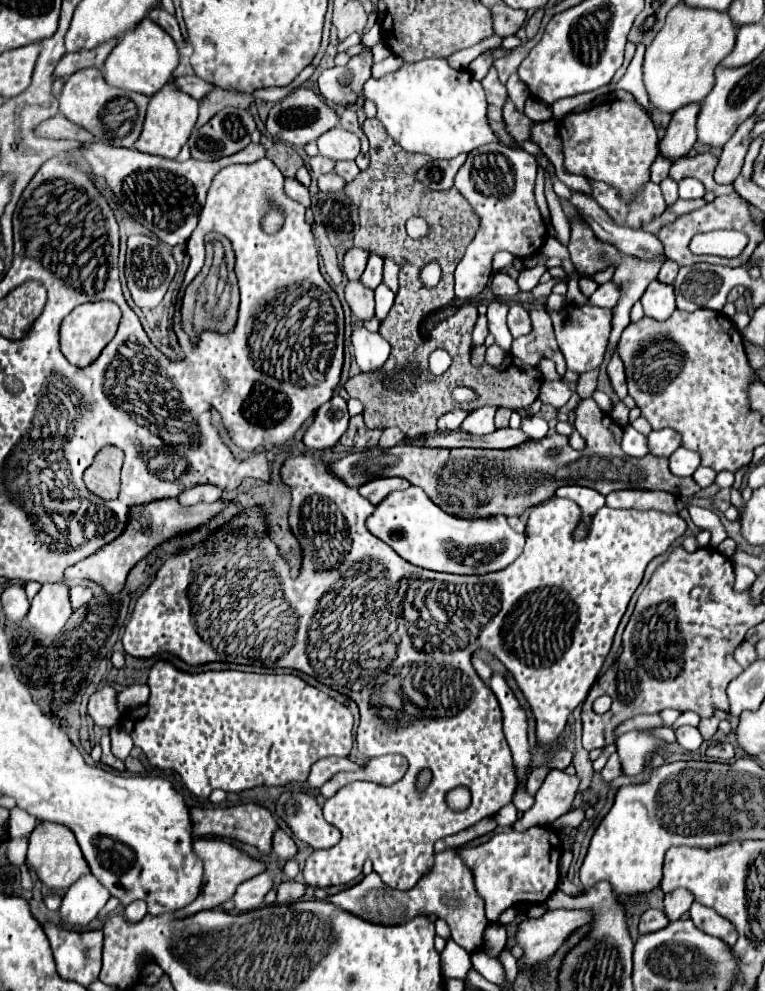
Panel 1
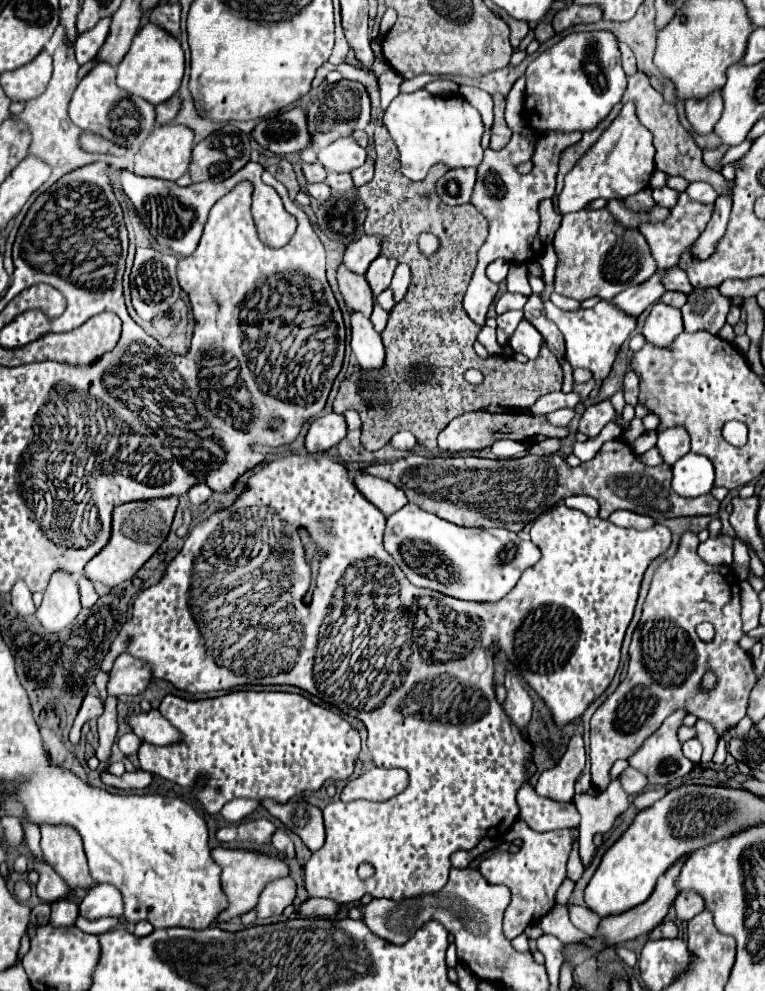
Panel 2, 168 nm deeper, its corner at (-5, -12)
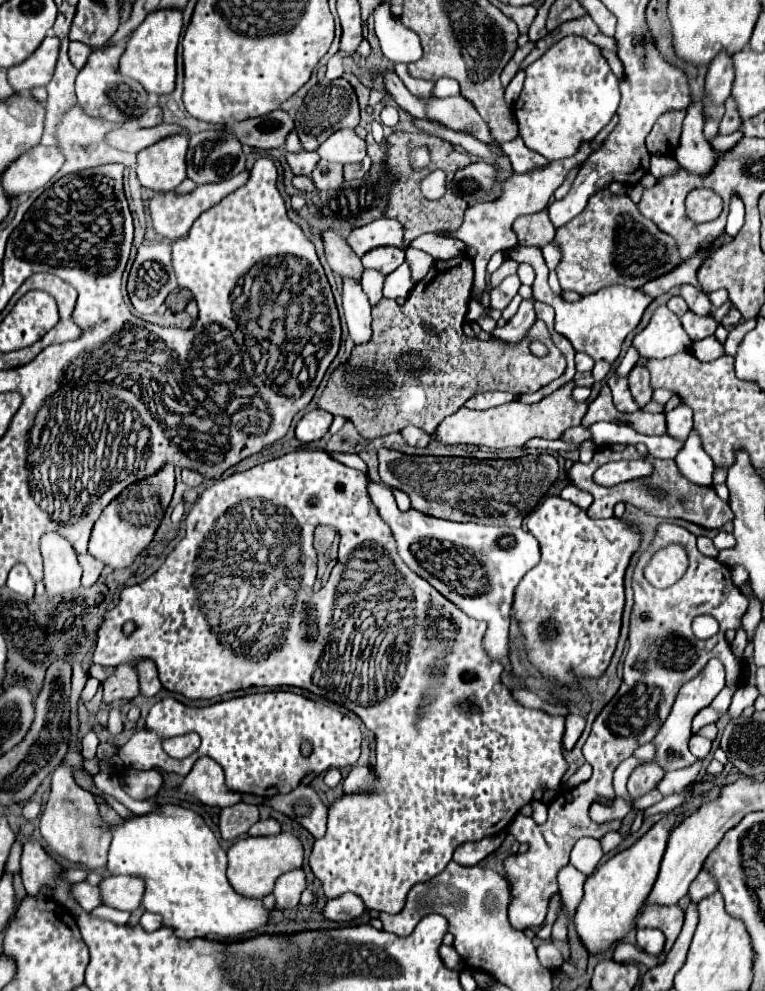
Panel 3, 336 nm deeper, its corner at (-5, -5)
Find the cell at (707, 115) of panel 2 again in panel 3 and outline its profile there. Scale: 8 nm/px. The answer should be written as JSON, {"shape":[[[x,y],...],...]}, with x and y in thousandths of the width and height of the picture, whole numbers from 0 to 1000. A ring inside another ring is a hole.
{"shape":[[[940,53],[927,66],[927,74],[924,74],[924,82],[922,82],[924,96],[937,106],[948,104],[948,100],[956,96],[958,80],[961,80],[961,68],[958,68],[956,55]]]}

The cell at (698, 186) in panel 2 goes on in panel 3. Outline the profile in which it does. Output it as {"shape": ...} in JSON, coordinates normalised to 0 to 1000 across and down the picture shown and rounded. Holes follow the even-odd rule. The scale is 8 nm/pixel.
{"shape":[[[908,102],[898,108],[898,116],[893,122],[893,134],[888,140],[888,146],[880,154],[882,162],[893,169],[901,171],[903,175],[924,175],[932,169],[932,162],[940,158],[919,138],[919,126],[922,126],[922,116],[919,116],[919,102]]]}

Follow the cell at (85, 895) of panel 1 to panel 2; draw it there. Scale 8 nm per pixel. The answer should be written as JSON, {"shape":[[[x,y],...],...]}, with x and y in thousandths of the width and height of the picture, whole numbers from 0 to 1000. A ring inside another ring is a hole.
{"shape":[[[127,892],[122,894],[108,910],[103,912],[103,922],[111,928],[129,928],[137,924],[158,924],[161,922],[161,908],[158,900],[142,892]]]}

